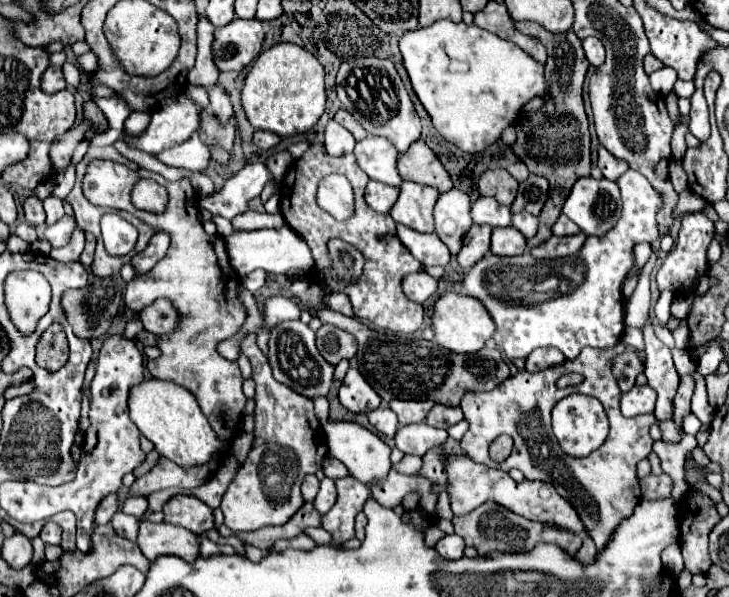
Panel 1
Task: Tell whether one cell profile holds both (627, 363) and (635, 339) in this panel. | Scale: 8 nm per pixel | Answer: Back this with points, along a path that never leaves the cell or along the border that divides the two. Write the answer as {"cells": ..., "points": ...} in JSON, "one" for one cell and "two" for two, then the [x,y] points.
{"cells":"two","points":[[627,347],[634,348],[634,350],[637,352],[638,358],[641,358],[641,361],[644,362]]}

